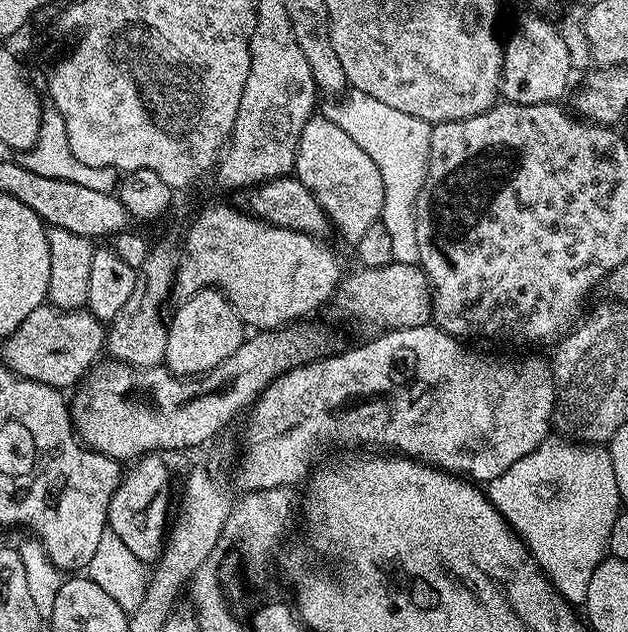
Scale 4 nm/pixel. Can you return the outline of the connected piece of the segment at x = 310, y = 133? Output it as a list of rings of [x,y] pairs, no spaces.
[[[315,114],[306,122],[296,148],[293,170],[317,198],[334,229],[336,226],[349,242],[359,240],[361,234],[382,217],[384,182],[377,164],[326,115]]]

